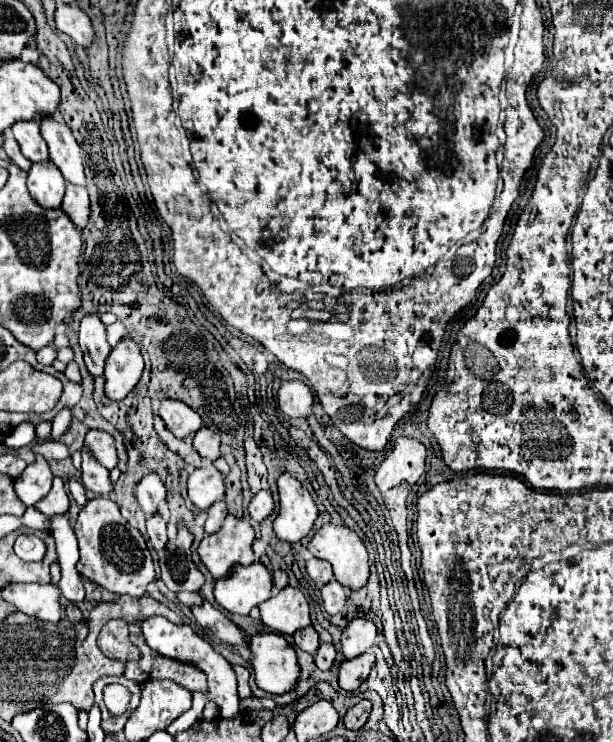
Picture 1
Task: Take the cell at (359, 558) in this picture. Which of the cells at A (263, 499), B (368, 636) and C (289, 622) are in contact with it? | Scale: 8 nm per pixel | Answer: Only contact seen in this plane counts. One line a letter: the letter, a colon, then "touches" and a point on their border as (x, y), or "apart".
A: apart
B: apart
C: apart

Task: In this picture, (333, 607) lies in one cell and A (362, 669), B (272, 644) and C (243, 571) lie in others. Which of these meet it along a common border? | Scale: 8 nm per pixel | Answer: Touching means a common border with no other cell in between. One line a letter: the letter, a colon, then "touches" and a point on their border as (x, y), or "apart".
A: apart
B: apart
C: apart

